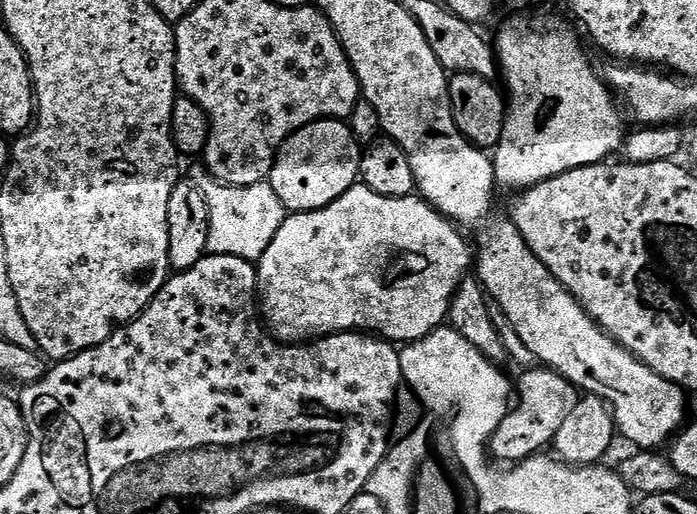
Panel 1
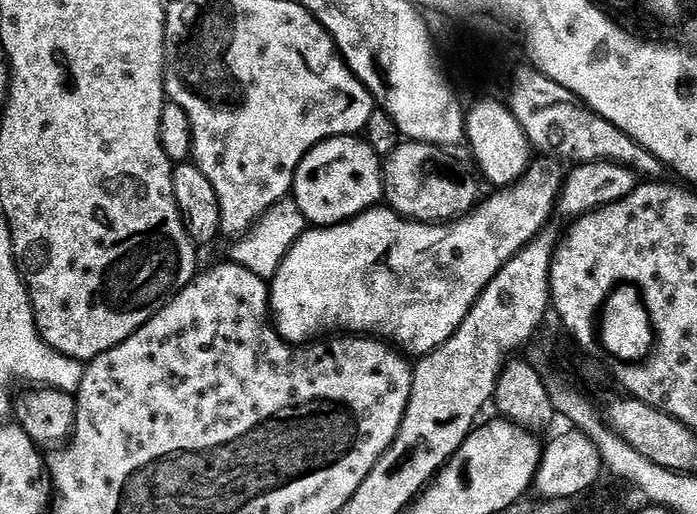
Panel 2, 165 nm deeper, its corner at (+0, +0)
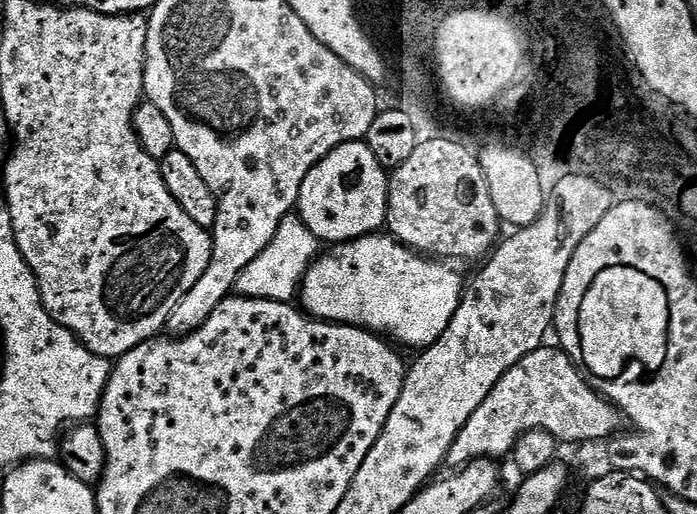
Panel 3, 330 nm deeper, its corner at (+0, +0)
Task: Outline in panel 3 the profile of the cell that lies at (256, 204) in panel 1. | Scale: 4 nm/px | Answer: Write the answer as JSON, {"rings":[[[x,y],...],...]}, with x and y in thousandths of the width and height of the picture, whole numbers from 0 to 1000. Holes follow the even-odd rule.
{"rings":[[[429,416],[406,420],[393,463],[387,463],[387,479],[382,479],[382,486],[376,486],[376,494],[370,494],[347,533],[341,533],[337,566],[346,576],[372,584],[423,586],[442,519],[453,506],[461,482],[461,469],[436,438]]]}

